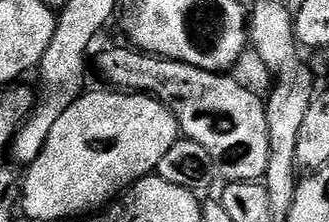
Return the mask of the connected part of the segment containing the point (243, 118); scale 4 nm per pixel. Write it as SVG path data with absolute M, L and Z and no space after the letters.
M124 45L125 47L113 47L110 51L105 51L97 59L97 67L101 70L101 75L106 79L108 86L113 89L120 89L130 93L140 93L143 95L152 95L153 98L160 100L161 103L167 104L172 111L177 114L177 123L181 126L181 134L186 139L195 141L199 145L203 145L203 149L207 149L207 153L211 153L216 170L219 172L222 180L230 183L238 183L239 181L251 181L256 183L264 180L267 173L267 161L271 157L271 137L269 136L269 130L267 129L267 113L265 112L266 100L261 99L252 91L249 87L244 87L237 79L232 79L232 74L218 73L215 71L208 71L207 69L199 69L195 65L187 65L186 63L180 63L174 59L162 59L159 55L151 55L140 49L134 49L132 46Z

